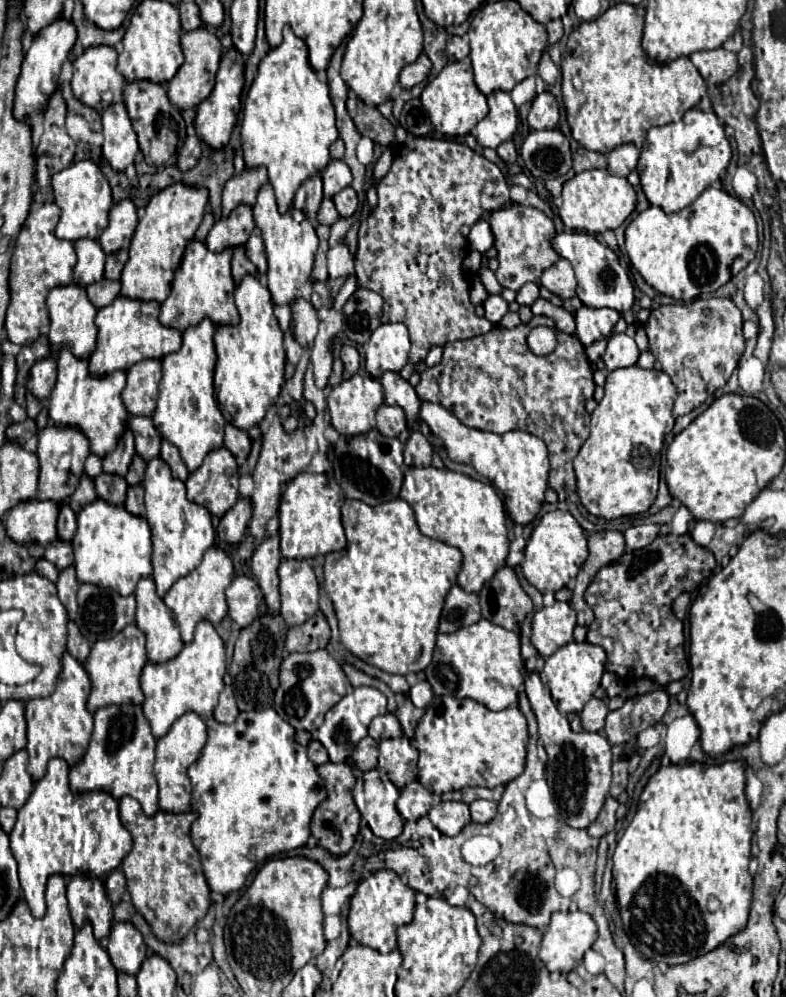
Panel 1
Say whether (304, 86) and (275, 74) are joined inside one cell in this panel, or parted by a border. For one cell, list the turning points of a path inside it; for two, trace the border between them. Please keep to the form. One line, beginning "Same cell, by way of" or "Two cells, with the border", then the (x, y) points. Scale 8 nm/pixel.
Same cell, by way of (296, 69)

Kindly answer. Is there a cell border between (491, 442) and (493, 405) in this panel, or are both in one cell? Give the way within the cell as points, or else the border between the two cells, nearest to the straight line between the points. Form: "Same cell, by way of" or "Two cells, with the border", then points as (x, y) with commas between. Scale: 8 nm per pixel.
Two cells, with the border (439, 404), (445, 407), (447, 411), (455, 414), (455, 417), (467, 427), (498, 434), (514, 430), (527, 431), (527, 433), (542, 439), (546, 446)

